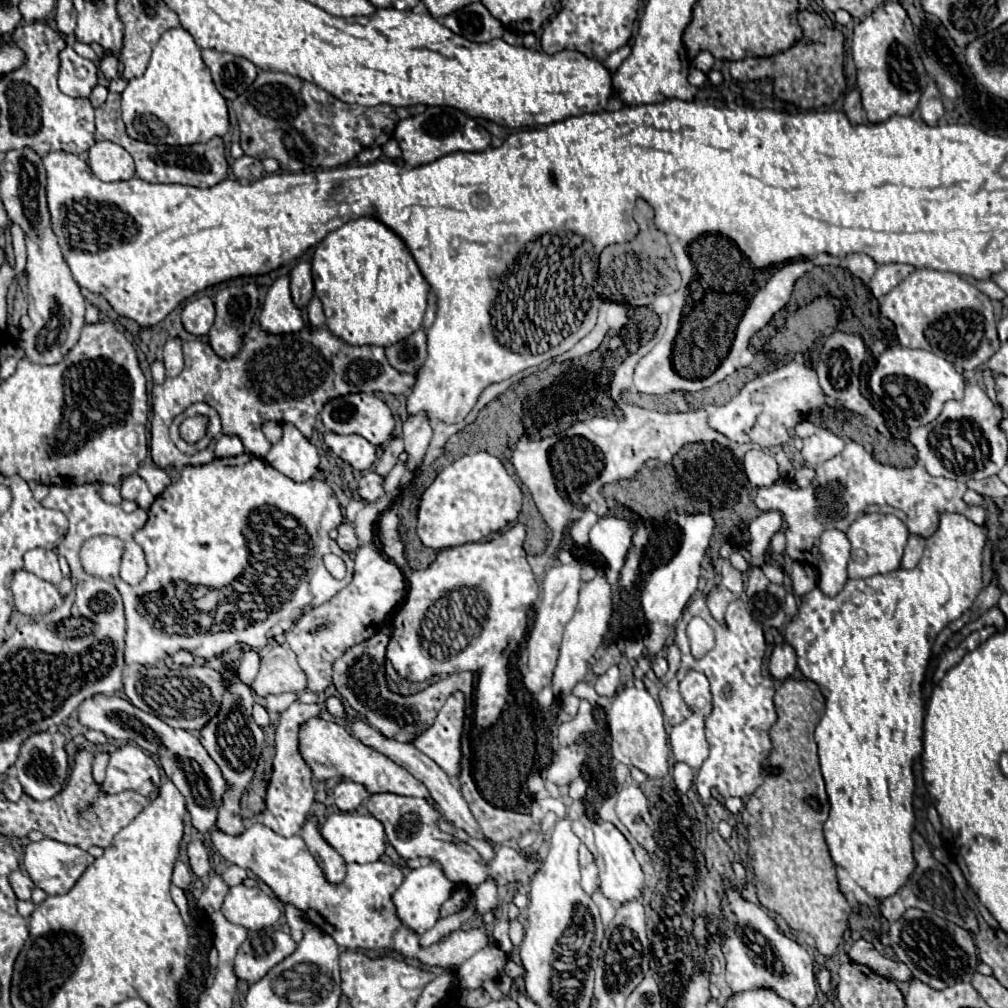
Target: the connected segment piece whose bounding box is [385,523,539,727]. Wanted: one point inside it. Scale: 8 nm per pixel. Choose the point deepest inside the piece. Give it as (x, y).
(480, 592)

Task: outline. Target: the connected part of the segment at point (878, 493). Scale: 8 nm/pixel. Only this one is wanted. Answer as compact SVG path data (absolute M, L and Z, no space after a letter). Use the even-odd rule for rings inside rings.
M849 441L841 455L833 457L817 467L817 477L807 489L791 489L785 483L773 483L771 487L761 487L755 497L755 505L761 511L781 511L789 525L787 533L787 555L797 561L803 551L809 551L819 539L825 527L847 531L849 525L863 515L869 505L891 505L905 511L907 525L911 533L921 537L931 537L937 531L939 513L963 513L973 523L985 523L985 509L969 507L963 503L963 493L967 491L965 483L957 483L945 477L931 477L921 463L911 469L897 469L891 465L881 465L873 459L863 445ZM841 459L841 461L839 461Z

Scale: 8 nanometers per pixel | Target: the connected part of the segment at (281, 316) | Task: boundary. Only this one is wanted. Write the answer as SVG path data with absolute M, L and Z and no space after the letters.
M281 275L273 281L273 285L267 291L265 305L259 317L259 323L265 331L273 333L293 333L303 329L303 319L299 307L293 303L291 297L291 279L289 275Z

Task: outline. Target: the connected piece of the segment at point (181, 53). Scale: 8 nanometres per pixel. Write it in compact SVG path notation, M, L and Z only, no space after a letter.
M183 27L169 29L161 35L159 43L153 47L147 71L143 77L131 79L121 97L127 135L137 141L195 145L223 137L229 131L227 101L213 85L211 73L201 59L201 49Z

